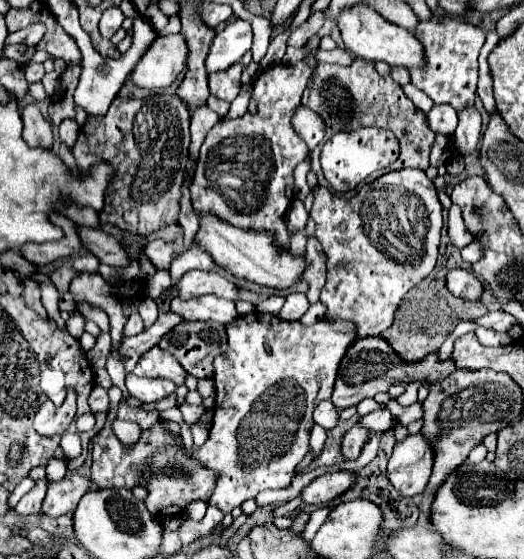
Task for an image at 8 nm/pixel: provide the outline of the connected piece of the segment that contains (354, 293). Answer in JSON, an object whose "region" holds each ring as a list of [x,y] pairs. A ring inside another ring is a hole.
{"region":[[[402,168],[364,184],[350,200],[338,198],[328,188],[316,186],[310,216],[316,222],[316,238],[324,248],[328,266],[328,280],[320,292],[320,302],[328,308],[326,318],[352,320],[358,326],[358,338],[382,334],[392,326],[396,308],[406,292],[434,270],[442,230],[442,206],[434,182],[424,170]]]}

